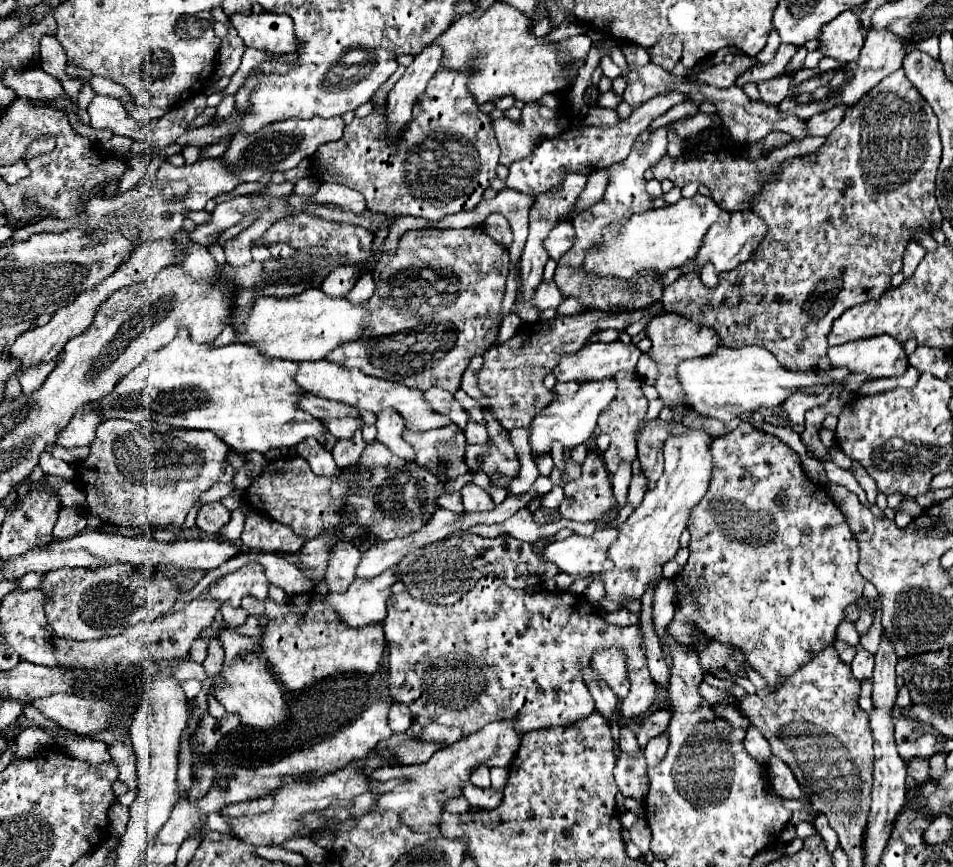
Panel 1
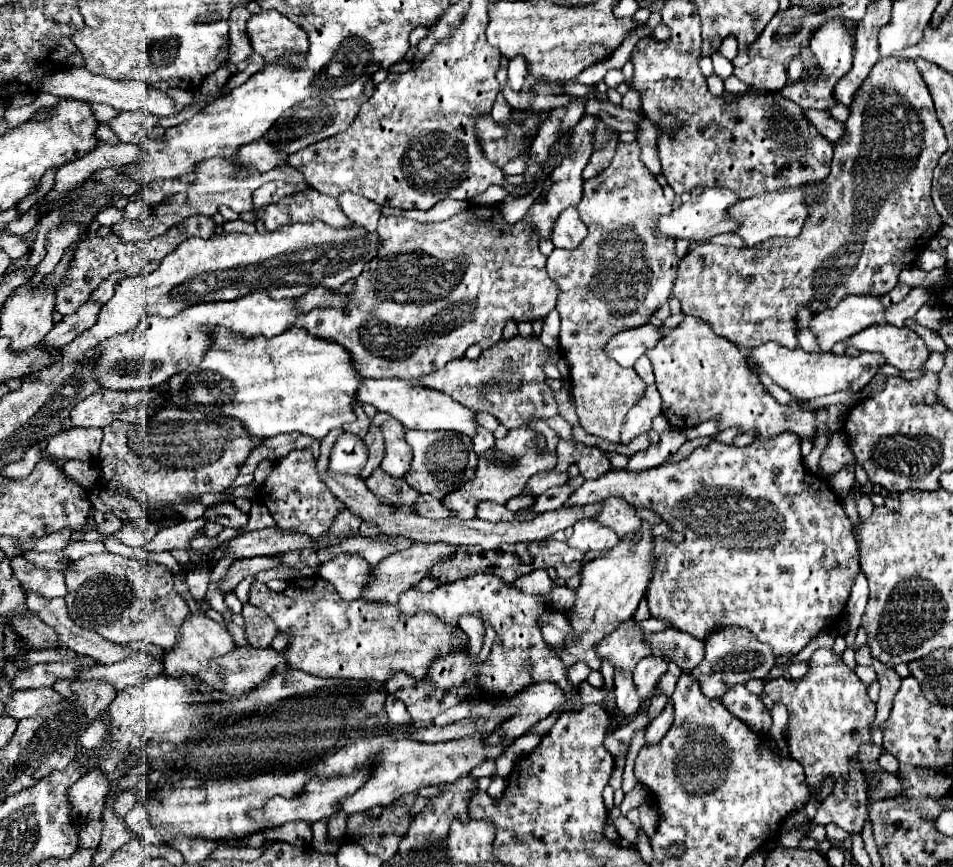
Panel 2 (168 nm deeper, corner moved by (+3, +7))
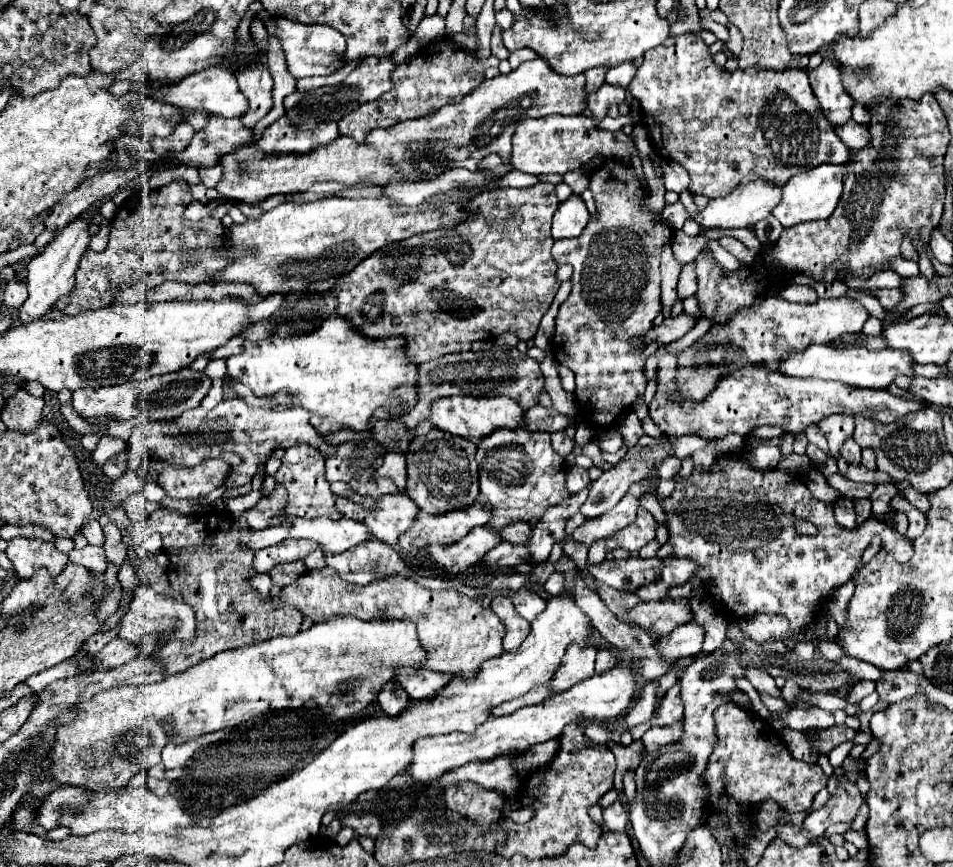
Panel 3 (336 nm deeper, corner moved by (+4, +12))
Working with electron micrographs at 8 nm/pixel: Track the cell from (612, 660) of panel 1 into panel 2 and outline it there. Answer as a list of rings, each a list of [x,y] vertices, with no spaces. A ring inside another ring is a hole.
[[[637,620],[619,624],[595,650],[601,658],[609,658],[615,668],[623,670],[633,670],[639,660],[651,654],[647,644],[643,644],[643,630]]]

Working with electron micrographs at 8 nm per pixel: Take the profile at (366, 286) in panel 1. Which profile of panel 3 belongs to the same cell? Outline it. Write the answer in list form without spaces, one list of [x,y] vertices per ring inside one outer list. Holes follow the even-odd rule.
[[[274,293],[272,295],[268,295],[266,299],[262,299],[260,303],[256,303],[256,305],[254,305],[254,323],[262,321],[262,319],[266,319],[266,317],[270,317],[270,315],[274,315],[274,313],[276,313],[276,309],[284,303],[284,300],[284,294]]]

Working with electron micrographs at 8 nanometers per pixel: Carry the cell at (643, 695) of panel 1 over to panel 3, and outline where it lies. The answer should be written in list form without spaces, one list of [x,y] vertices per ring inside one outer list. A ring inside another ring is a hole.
[[[686,623],[682,627],[676,627],[670,633],[668,641],[658,639],[658,643],[654,643],[654,649],[666,663],[674,663],[680,657],[700,653],[702,641],[704,641],[704,629],[698,627],[696,623]]]

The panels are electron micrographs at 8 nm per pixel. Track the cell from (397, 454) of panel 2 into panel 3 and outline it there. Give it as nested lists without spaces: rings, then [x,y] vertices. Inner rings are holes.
[[[390,449],[384,457],[384,465],[376,469],[374,477],[388,477],[400,487],[400,491],[404,491],[404,485],[406,485],[406,453]]]

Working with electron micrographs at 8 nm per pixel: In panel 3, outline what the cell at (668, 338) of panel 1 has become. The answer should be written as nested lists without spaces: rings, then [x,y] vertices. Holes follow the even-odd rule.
[[[662,345],[654,353],[654,357],[658,359],[658,369],[656,369],[658,389],[648,409],[650,409],[650,419],[668,437],[698,435],[706,439],[718,439],[726,437],[728,433],[738,433],[742,437],[748,437],[754,429],[764,425],[780,427],[786,433],[800,435],[810,425],[818,425],[824,417],[834,413],[858,415],[860,411],[866,411],[868,415],[874,415],[874,419],[890,423],[898,419],[898,415],[906,415],[910,411],[918,411],[918,407],[926,407],[924,401],[900,399],[890,395],[886,389],[856,389],[856,387],[846,387],[846,383],[834,383],[822,379],[798,379],[782,375],[780,371],[772,371],[762,365],[746,365],[742,369],[736,369],[728,377],[720,377],[712,393],[706,395],[706,399],[694,401],[682,395],[676,383],[680,353],[670,353],[668,347]]]

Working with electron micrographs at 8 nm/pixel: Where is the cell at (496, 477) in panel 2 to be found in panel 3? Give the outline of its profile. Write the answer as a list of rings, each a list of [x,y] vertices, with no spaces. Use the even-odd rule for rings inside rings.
[[[478,499],[466,509],[450,511],[446,515],[428,515],[420,511],[410,529],[410,537],[400,535],[398,547],[408,561],[414,561],[426,549],[428,543],[450,545],[462,539],[462,535],[466,535],[470,529],[486,525],[490,519],[490,505],[480,503]]]

